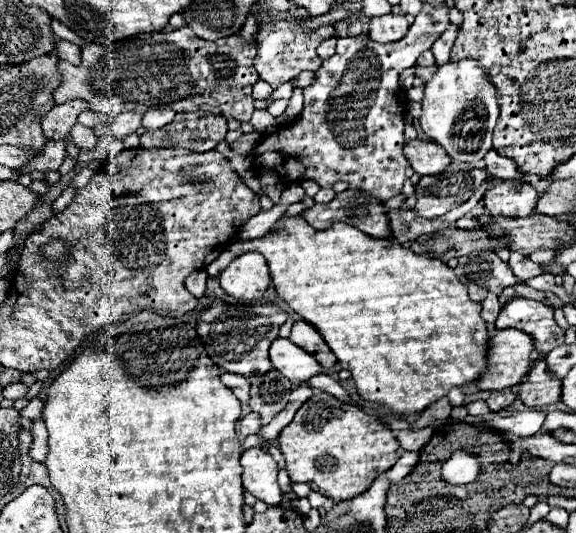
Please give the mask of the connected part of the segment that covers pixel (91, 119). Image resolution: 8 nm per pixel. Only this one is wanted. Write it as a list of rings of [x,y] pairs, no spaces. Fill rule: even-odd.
[[[85,111],[79,115],[79,123],[85,125],[85,127],[97,127],[97,125],[103,125],[107,123],[109,117],[107,115],[101,115],[101,113],[93,113],[93,111]]]

